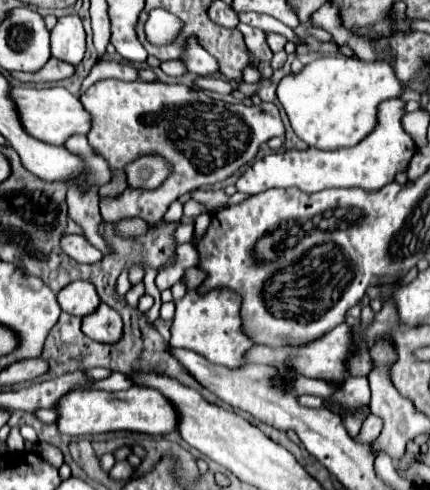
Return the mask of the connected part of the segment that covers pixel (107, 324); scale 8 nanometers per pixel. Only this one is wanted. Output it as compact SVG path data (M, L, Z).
M100 303L100 309L96 309L96 313L82 317L82 331L94 341L114 343L120 339L122 319L112 307L108 307L106 303Z

